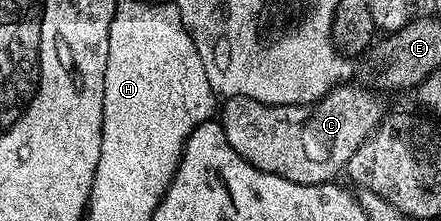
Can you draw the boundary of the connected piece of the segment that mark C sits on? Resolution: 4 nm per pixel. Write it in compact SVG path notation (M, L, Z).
M340 85L333 88L316 103L298 103L297 105L277 105L262 103L253 97L233 95L224 98L221 103L221 122L225 137L249 165L265 173L273 173L282 179L300 183L302 187L318 187L321 183L338 180L344 174L349 157L373 134L376 127L383 122L385 110L378 94L370 86L351 87Z

